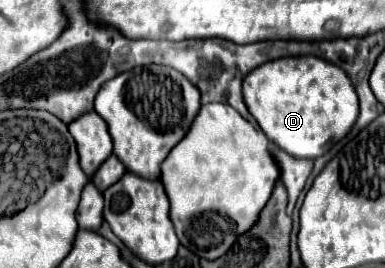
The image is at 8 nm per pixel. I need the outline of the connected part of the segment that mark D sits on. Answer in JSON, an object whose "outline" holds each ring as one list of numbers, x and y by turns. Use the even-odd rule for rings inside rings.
{"outline":[[315,55,269,61,243,81,249,113,265,135,283,151,301,159,317,159,341,141,359,117,359,97,343,69]]}

